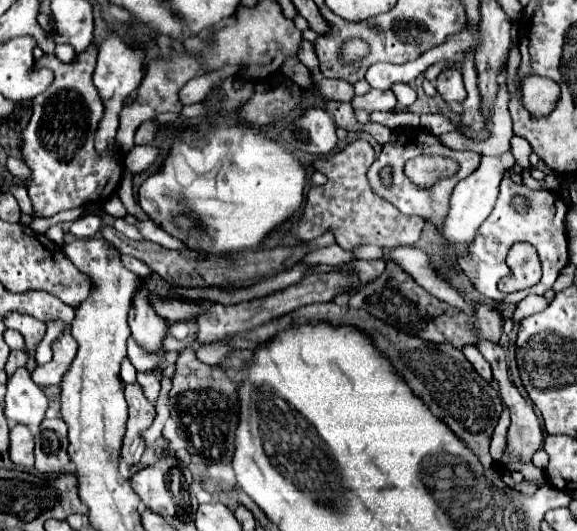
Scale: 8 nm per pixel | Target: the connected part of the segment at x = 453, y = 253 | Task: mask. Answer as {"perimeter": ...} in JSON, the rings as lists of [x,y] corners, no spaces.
{"perimeter":[[[504,153],[502,157],[482,157],[480,167],[472,175],[468,175],[466,179],[462,179],[456,185],[456,189],[454,189],[454,193],[450,197],[450,211],[448,211],[442,227],[440,227],[440,233],[442,233],[444,241],[446,241],[444,257],[446,257],[448,263],[458,265],[458,259],[466,257],[468,245],[474,241],[474,237],[478,233],[478,227],[490,215],[490,209],[496,203],[500,179],[512,165],[514,165],[512,153]]]}

